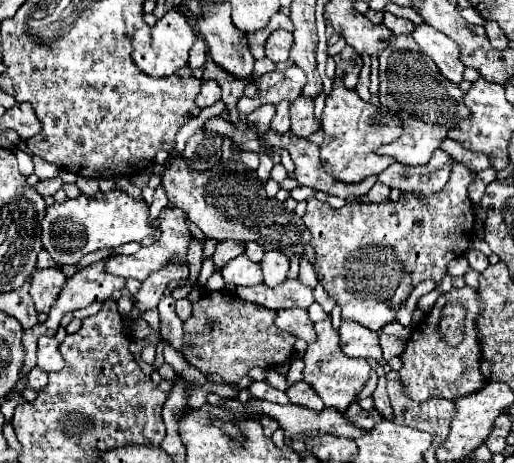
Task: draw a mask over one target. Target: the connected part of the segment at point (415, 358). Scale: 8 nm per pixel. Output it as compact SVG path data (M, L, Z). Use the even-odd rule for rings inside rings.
M469 286L463 288L453 288L445 294L439 296L435 306L429 310L425 316L425 322L415 328L415 334L407 340L405 352L401 354L403 368L399 370L403 394L407 394L415 402L425 402L429 398L447 398L447 400L457 400L467 394L475 394L485 386L485 376L481 374L481 336L477 330L477 320L481 318L483 300L479 296L479 290L473 290ZM447 302L461 302L467 308L467 326L465 326L465 340L457 348L449 348L441 342L437 336L437 320L439 312Z

